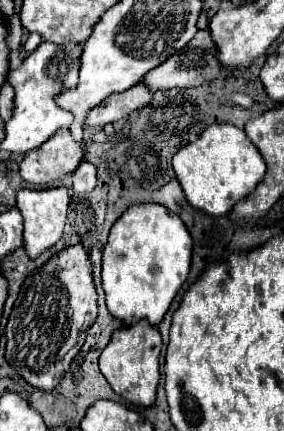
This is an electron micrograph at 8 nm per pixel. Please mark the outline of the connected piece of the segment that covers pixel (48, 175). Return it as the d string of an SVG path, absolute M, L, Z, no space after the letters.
M58 130L40 148L24 154L24 160L20 164L20 174L30 184L46 186L72 174L82 160L84 154L80 146L72 140L70 132Z

